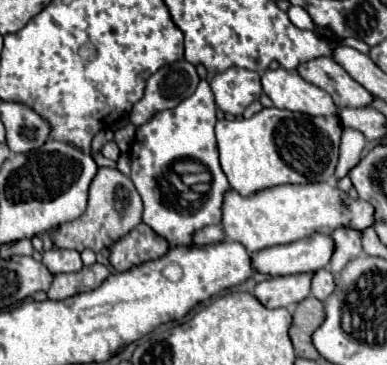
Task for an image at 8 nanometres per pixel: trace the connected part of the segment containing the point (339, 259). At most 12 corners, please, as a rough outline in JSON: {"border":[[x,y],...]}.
{"border":[[334,229],[336,243],[330,271],[336,275],[362,253],[360,231]]}

